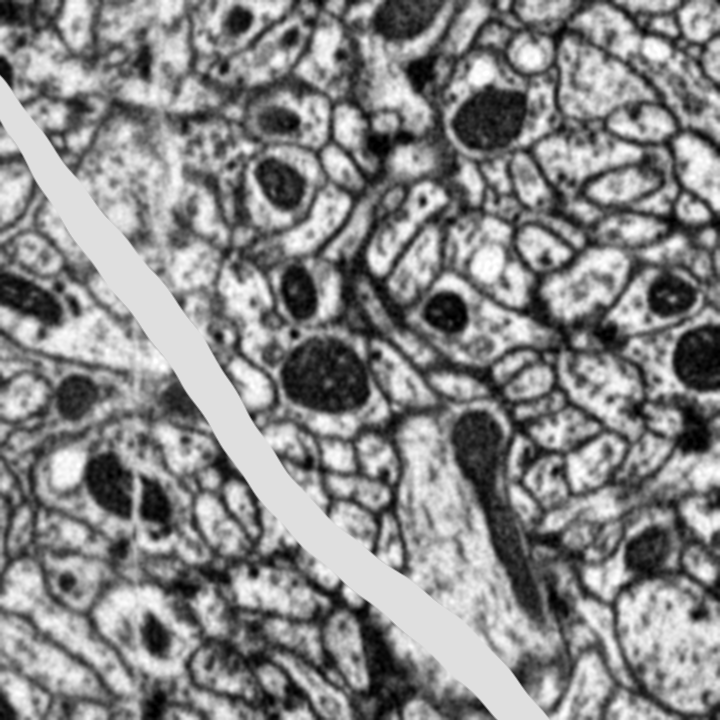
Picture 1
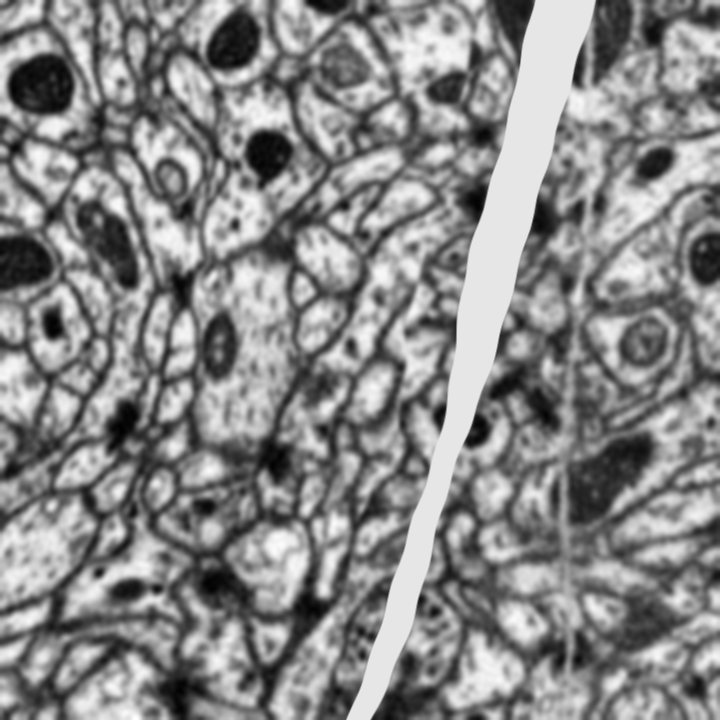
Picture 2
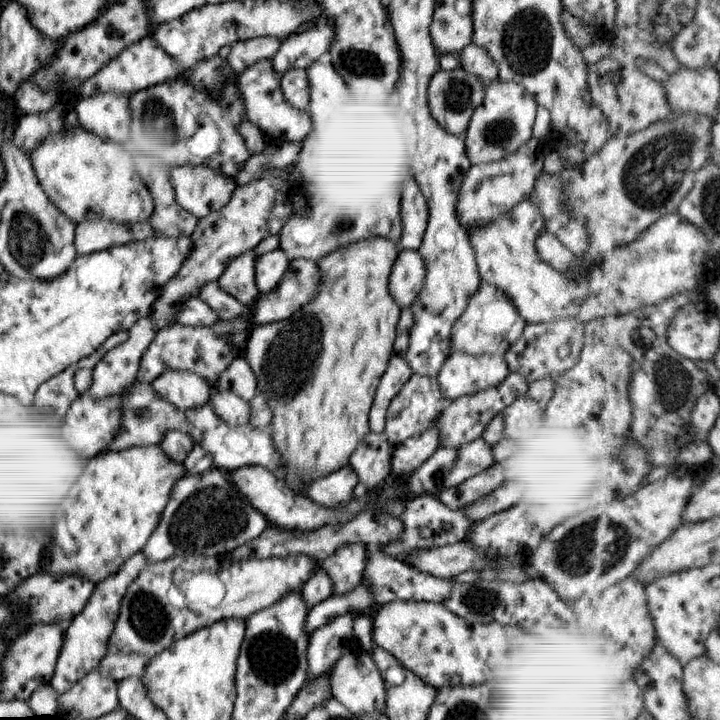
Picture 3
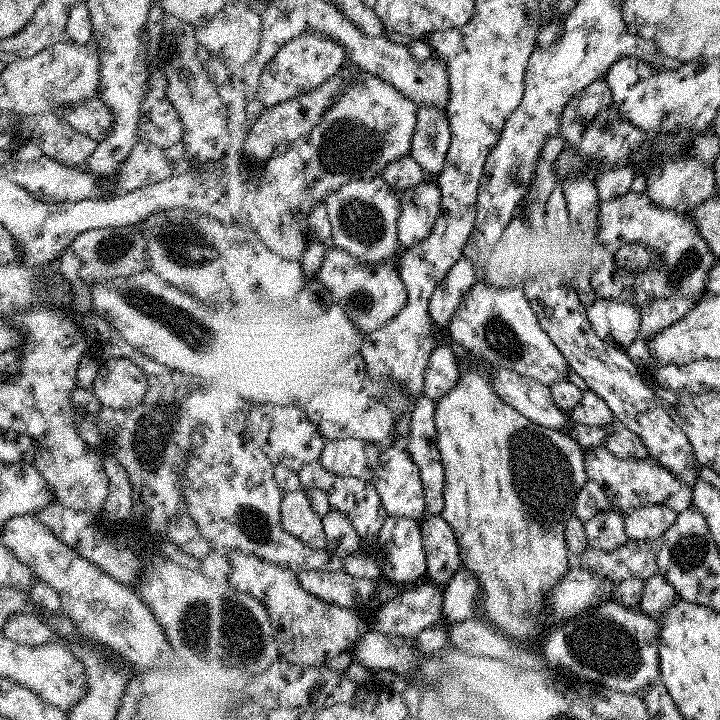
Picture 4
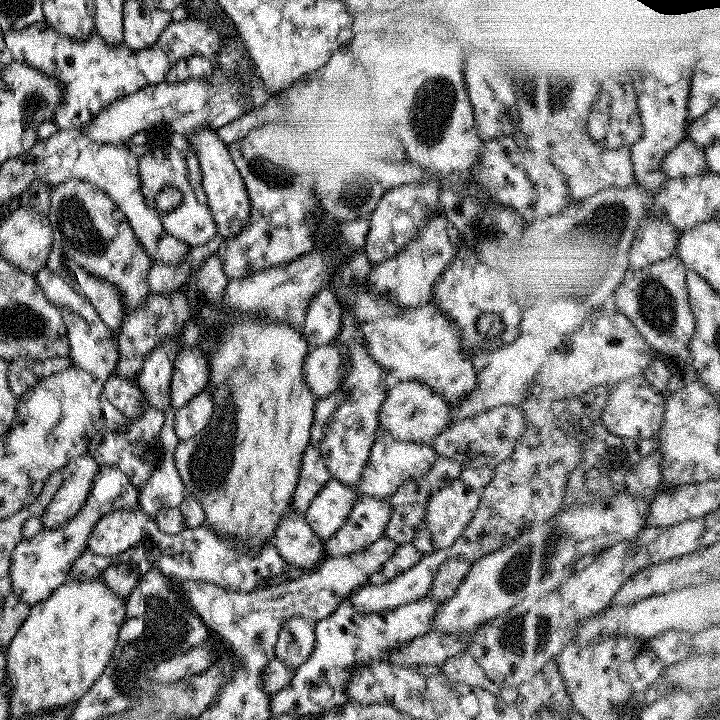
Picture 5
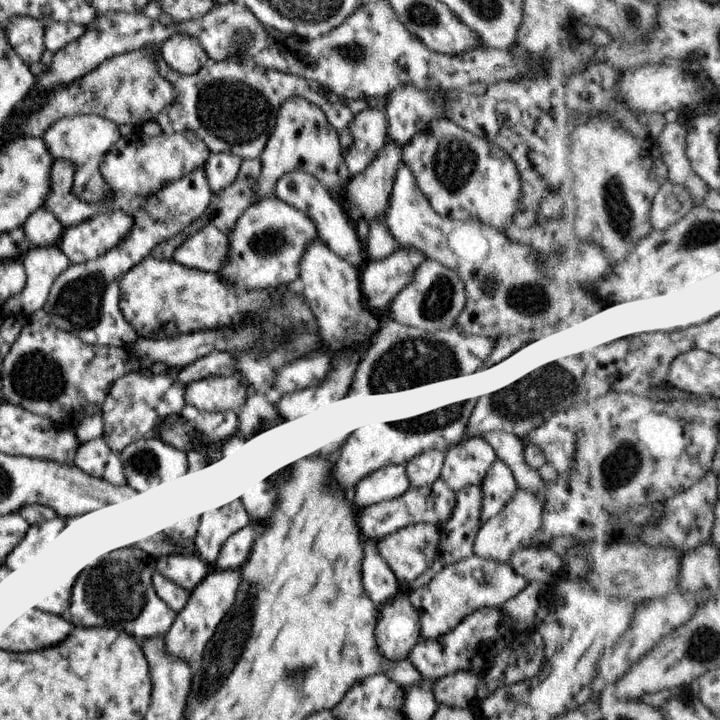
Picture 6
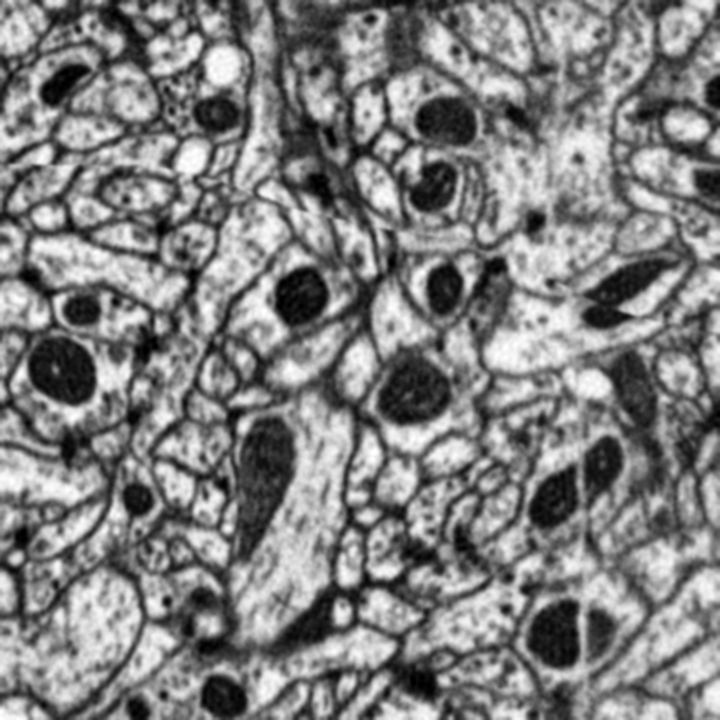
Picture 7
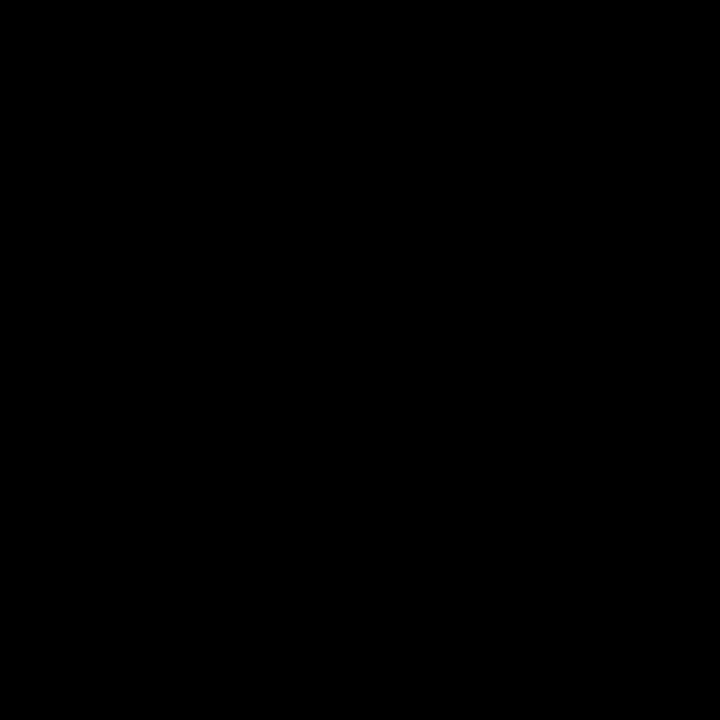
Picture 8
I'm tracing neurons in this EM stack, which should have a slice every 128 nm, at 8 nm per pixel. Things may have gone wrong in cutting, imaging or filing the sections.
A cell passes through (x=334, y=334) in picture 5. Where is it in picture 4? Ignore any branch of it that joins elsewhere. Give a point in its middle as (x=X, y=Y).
(x=450, y=292)

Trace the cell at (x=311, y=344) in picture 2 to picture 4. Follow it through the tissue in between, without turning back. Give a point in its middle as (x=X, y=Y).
(x=442, y=370)

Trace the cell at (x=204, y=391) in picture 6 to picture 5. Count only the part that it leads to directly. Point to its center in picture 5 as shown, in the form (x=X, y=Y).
(x=155, y=384)

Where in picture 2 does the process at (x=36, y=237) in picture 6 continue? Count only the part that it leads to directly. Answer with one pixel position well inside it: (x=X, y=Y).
(x=49, y=170)

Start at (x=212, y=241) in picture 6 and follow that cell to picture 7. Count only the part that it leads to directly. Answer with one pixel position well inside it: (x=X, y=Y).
(x=188, y=246)

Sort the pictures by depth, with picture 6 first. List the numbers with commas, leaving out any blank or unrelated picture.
6, 1, 7, 4, 3, 5, 2

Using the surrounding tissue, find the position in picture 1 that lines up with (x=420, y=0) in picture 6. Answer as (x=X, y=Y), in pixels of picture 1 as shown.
(x=290, y=24)

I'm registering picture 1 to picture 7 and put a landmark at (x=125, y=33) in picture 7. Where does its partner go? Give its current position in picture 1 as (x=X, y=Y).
(x=591, y=21)

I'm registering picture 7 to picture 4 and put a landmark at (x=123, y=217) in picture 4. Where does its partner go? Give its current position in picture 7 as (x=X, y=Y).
(x=644, y=204)

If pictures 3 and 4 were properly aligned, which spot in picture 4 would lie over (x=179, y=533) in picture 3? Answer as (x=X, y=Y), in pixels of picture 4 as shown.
(x=636, y=673)

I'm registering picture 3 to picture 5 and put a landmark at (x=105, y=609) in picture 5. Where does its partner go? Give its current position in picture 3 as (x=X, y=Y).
(x=163, y=461)

